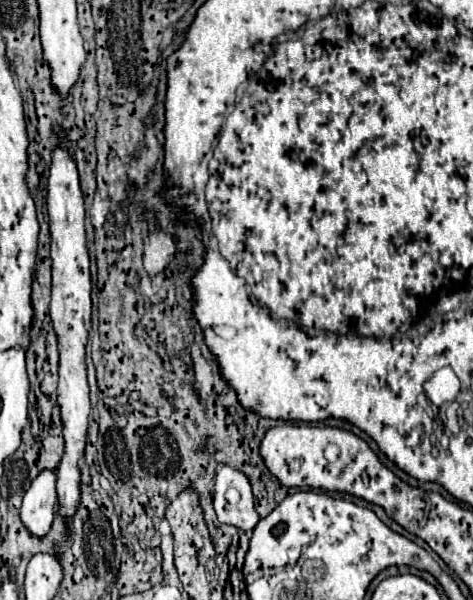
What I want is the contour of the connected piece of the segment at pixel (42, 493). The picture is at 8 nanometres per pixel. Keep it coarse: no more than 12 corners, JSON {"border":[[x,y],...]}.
{"border":[[41,472],[23,496],[21,522],[45,538],[57,512],[55,472]]}

